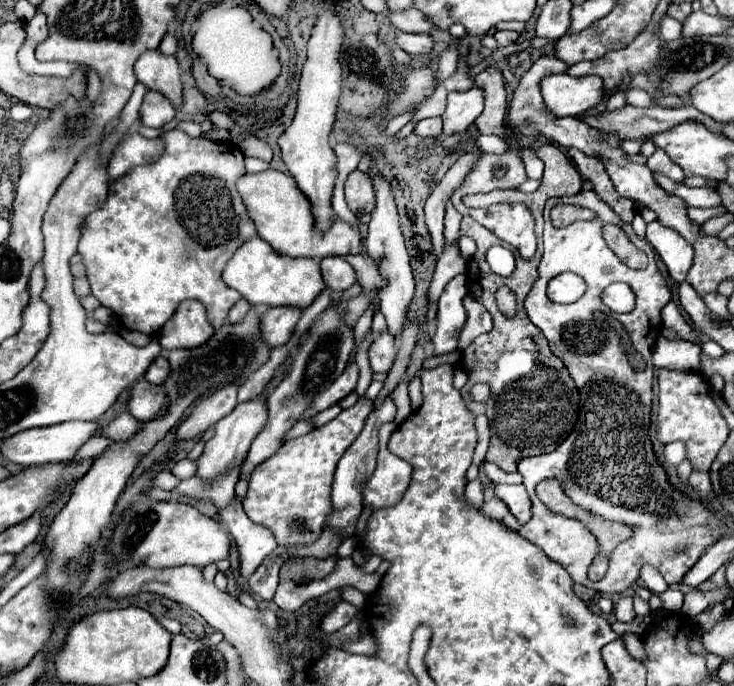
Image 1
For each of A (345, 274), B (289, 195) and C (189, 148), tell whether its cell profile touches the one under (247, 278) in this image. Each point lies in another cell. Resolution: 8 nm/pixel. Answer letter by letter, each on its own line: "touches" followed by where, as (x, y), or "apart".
A: touches (321, 274)
B: touches (284, 253)
C: touches (226, 263)

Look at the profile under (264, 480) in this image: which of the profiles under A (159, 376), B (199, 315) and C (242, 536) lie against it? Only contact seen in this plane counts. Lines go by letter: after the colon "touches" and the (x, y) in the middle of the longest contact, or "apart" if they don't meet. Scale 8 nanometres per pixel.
A: apart
B: apart
C: touches (258, 523)

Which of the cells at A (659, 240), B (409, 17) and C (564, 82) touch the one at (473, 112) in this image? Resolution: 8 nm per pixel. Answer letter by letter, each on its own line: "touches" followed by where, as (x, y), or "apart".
A: apart
B: apart
C: apart

